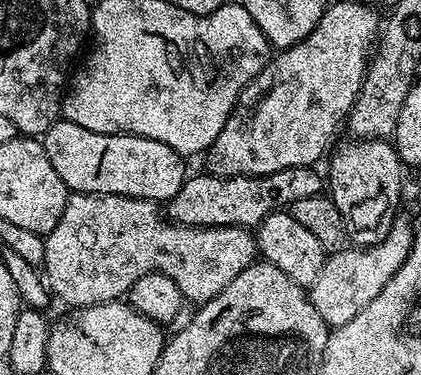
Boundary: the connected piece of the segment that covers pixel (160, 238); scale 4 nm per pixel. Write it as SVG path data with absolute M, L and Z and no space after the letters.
M70 192L67 203L63 207L63 215L59 223L45 237L45 264L43 266L43 276L51 290L52 296L61 301L66 301L69 307L84 307L87 305L104 305L106 301L115 301L124 298L129 292L129 288L135 283L135 279L141 278L148 273L162 273L167 275L179 287L182 298L186 302L197 301L204 303L209 301L215 295L219 295L249 265L254 264L258 256L256 236L245 227L202 227L202 225L179 225L167 219L162 206L155 201L139 199L138 197L120 197L114 193L75 193Z

